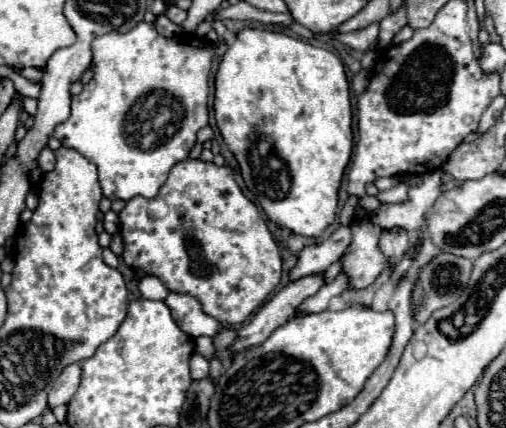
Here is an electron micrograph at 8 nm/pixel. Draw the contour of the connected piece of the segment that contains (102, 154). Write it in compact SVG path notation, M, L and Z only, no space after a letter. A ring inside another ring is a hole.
M138 22L130 32L108 32L106 36L96 38L92 52L92 80L78 96L72 96L70 118L58 124L52 136L58 138L62 146L78 150L96 164L102 194L108 200L118 198L128 202L134 196L154 198L172 166L188 158L188 152L196 144L196 132L208 126L208 72L214 48L196 34L164 38L156 32L154 22ZM156 88L162 88L172 96L144 96Z

